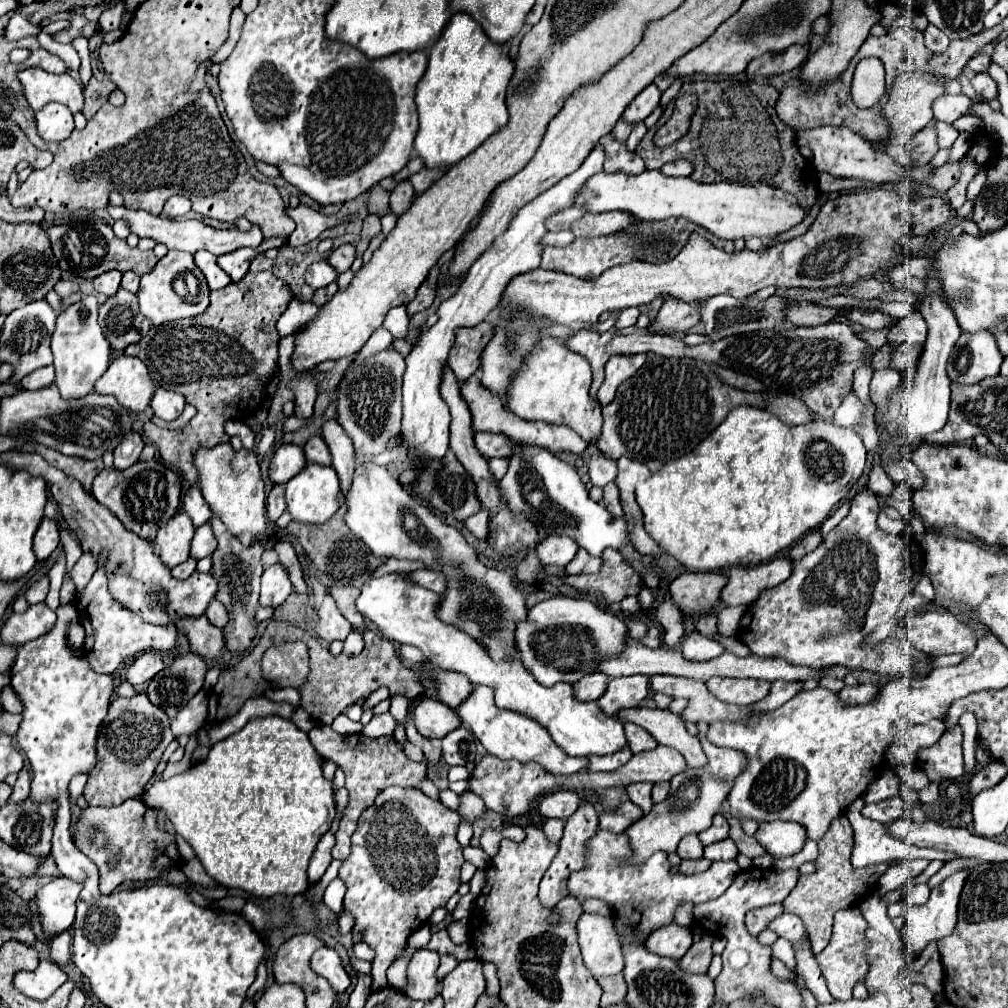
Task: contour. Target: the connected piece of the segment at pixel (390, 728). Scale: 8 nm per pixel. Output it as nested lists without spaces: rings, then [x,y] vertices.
[[[387,712],[387,714],[381,714],[381,716],[373,716],[373,720],[363,728],[363,734],[369,736],[369,738],[381,738],[381,736],[393,736],[395,732],[395,718]]]

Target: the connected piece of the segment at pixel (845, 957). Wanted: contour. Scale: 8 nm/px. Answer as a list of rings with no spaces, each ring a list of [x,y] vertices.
[[[851,906],[847,910],[839,910],[835,914],[835,924],[833,924],[833,936],[829,940],[829,944],[825,946],[825,950],[821,954],[817,954],[817,962],[819,968],[823,972],[823,978],[827,980],[827,988],[829,992],[837,998],[837,1000],[847,1000],[853,996],[853,986],[857,982],[861,982],[869,970],[867,962],[865,962],[865,930],[867,930],[867,920],[863,918],[859,906]]]

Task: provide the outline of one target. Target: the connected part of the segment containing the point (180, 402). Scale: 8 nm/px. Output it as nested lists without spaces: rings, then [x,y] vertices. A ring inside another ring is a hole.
[[[157,388],[155,396],[151,400],[151,408],[153,408],[155,416],[159,416],[163,420],[175,420],[185,408],[185,396],[177,394],[177,392],[169,392],[165,388]]]

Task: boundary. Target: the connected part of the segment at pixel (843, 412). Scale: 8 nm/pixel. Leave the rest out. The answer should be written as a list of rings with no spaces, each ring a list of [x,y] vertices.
[[[847,390],[839,410],[835,412],[835,424],[855,428],[859,432],[865,448],[873,450],[879,446],[879,434],[875,428],[875,412],[877,412],[877,408],[871,400],[867,404],[863,404],[853,394],[853,390]]]

